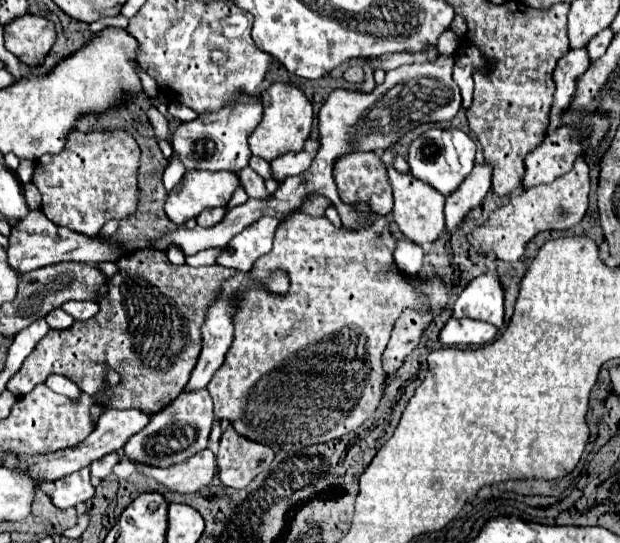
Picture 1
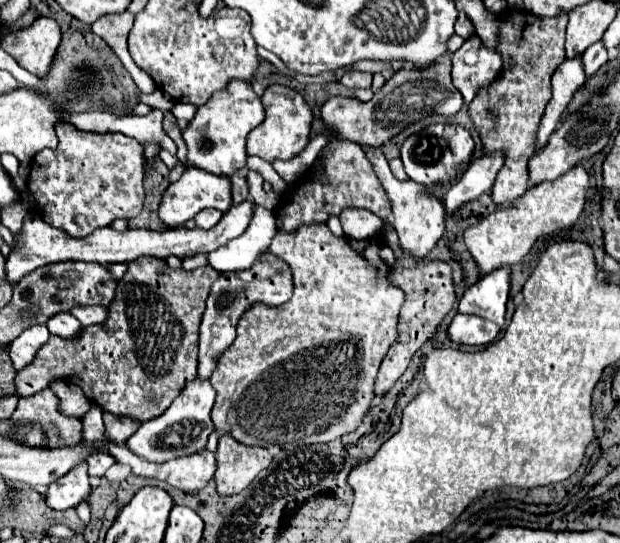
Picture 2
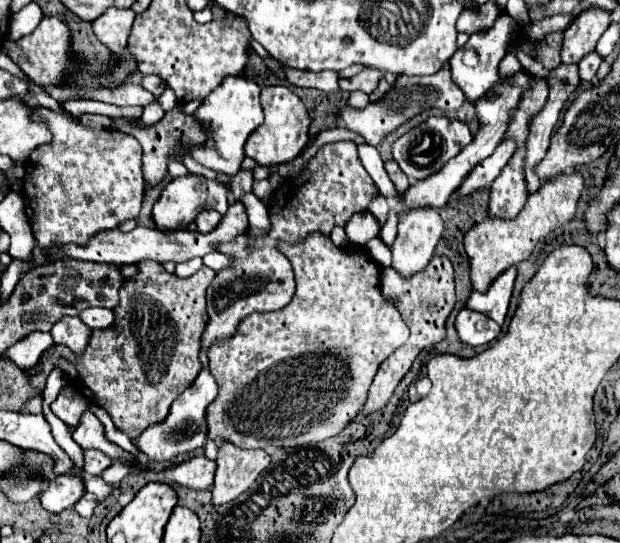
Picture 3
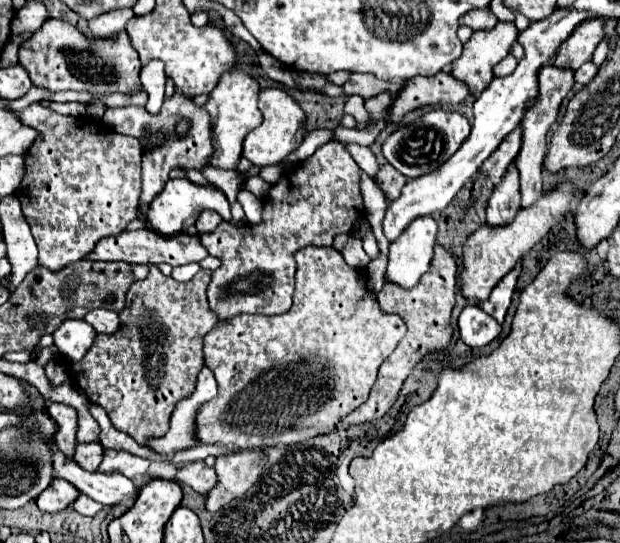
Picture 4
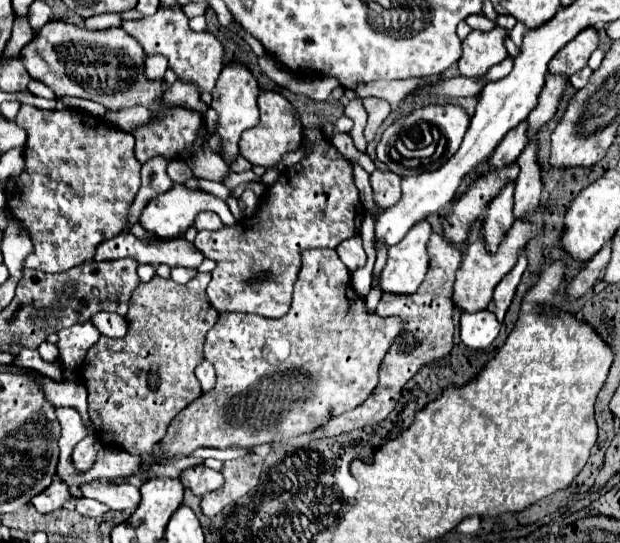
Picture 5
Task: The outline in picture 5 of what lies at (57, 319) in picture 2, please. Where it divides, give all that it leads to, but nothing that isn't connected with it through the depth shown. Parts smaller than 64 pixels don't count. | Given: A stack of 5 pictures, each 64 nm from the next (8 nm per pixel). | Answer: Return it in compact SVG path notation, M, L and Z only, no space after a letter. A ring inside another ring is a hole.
M74 324L70 328L64 328L58 332L60 342L58 342L58 350L62 354L62 360L68 368L78 368L84 358L86 352L100 340L100 332L94 328L94 324Z

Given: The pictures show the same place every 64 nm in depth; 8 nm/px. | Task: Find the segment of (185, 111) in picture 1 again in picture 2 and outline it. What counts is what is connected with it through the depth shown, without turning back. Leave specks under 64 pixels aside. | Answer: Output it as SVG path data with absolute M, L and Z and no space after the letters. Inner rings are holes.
M178 102L174 108L172 108L172 114L182 120L182 122L190 122L196 114L196 106L194 104L184 104L184 102Z

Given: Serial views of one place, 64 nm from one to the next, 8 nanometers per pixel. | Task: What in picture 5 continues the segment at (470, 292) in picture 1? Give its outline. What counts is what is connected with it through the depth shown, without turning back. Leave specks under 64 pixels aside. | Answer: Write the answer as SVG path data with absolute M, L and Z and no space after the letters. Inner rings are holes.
M520 254L520 256L518 256L518 262L514 264L514 268L512 268L512 270L500 280L500 284L494 288L494 296L492 296L492 302L490 302L488 310L492 310L492 312L498 316L500 322L504 320L504 314L506 314L506 310L508 310L512 298L514 298L516 286L520 284L520 278L522 278L526 266L528 266L528 260L526 260L524 254Z

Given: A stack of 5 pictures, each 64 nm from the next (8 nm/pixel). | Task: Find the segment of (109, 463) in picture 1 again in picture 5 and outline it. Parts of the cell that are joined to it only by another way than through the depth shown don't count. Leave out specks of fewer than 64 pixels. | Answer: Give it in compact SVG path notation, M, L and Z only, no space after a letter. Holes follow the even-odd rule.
M86 436L84 440L80 440L76 444L76 448L72 450L72 464L74 464L74 468L88 470L94 464L98 448L100 448L100 440L96 436Z

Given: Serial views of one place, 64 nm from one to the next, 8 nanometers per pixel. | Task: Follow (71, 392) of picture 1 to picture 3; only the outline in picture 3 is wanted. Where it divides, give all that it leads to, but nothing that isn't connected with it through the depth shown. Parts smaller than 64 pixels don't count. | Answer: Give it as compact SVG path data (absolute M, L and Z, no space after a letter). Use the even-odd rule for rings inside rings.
M65 385L60 390L57 399L52 402L52 412L68 426L76 426L80 420L80 414L83 414L89 407L89 401L78 393L70 385Z

